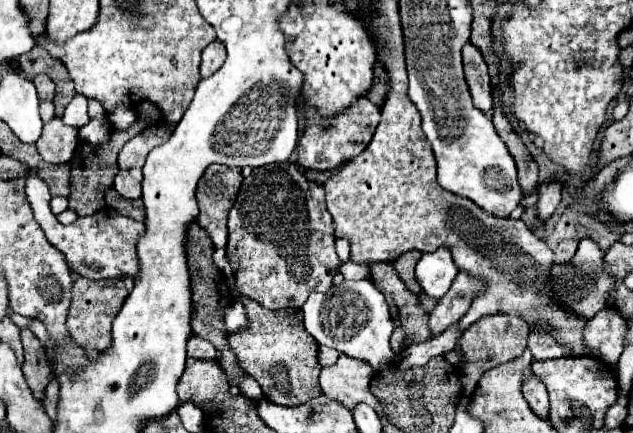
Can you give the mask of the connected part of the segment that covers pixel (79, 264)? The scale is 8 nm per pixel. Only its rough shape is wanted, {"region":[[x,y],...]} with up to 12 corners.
{"region":[[26,178],[48,242],[90,280],[136,278],[142,222],[102,208],[70,226],[48,206],[46,182]]}

